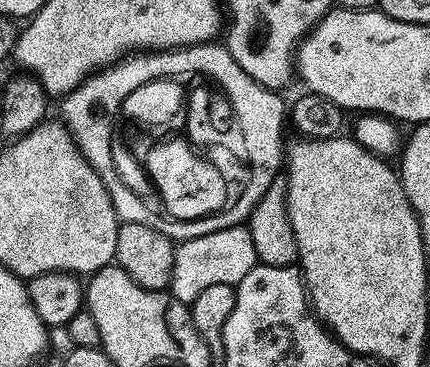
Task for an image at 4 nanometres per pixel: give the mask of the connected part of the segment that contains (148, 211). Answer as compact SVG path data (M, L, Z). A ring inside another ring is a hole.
M178 47L170 51L153 51L133 53L119 59L112 66L97 71L95 75L88 76L83 83L80 83L70 92L63 96L60 107L62 122L84 152L86 161L93 169L100 174L106 189L112 198L114 213L120 223L149 223L152 227L157 227L164 235L173 241L183 241L198 238L199 235L216 233L216 231L241 226L252 214L257 199L265 195L266 189L281 174L286 163L286 142L284 143L284 123L286 127L286 103L279 90L271 87L263 87L234 57L230 54L221 53L217 59L208 59L203 63L199 59L197 48ZM184 75L205 75L208 79L213 79L220 86L222 94L228 98L227 106L230 108L231 118L234 120L236 131L241 131L248 139L248 151L251 152L252 172L243 180L242 188L244 197L232 212L215 217L215 219L201 220L197 223L171 223L170 215L163 210L159 213L149 203L143 199L130 185L118 177L118 173L112 164L112 126L116 123L116 115L121 114L126 97L134 93L146 81L151 79L167 79L169 77L185 77Z

